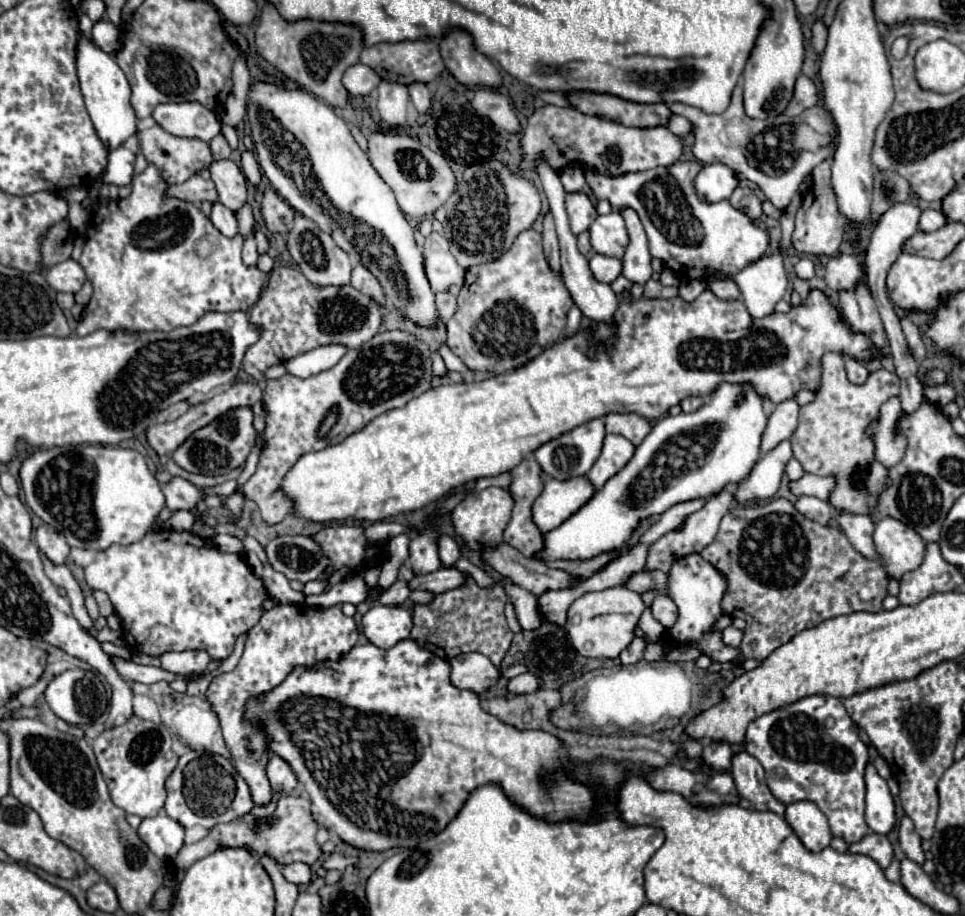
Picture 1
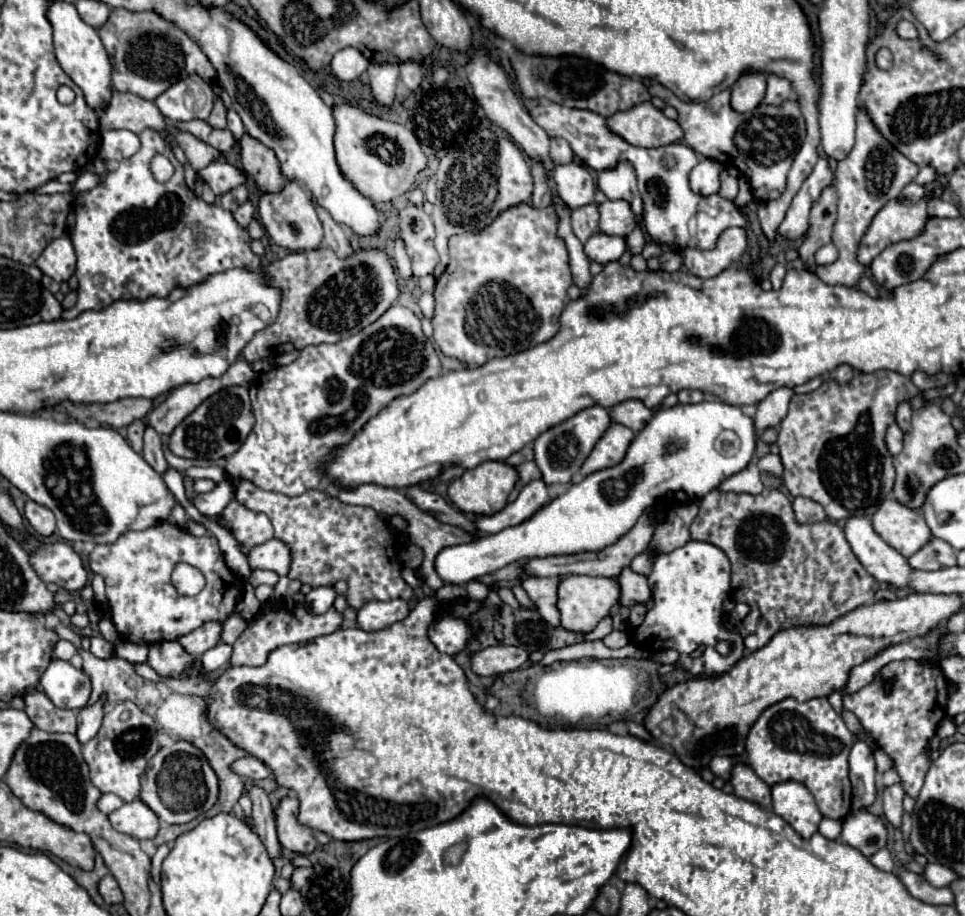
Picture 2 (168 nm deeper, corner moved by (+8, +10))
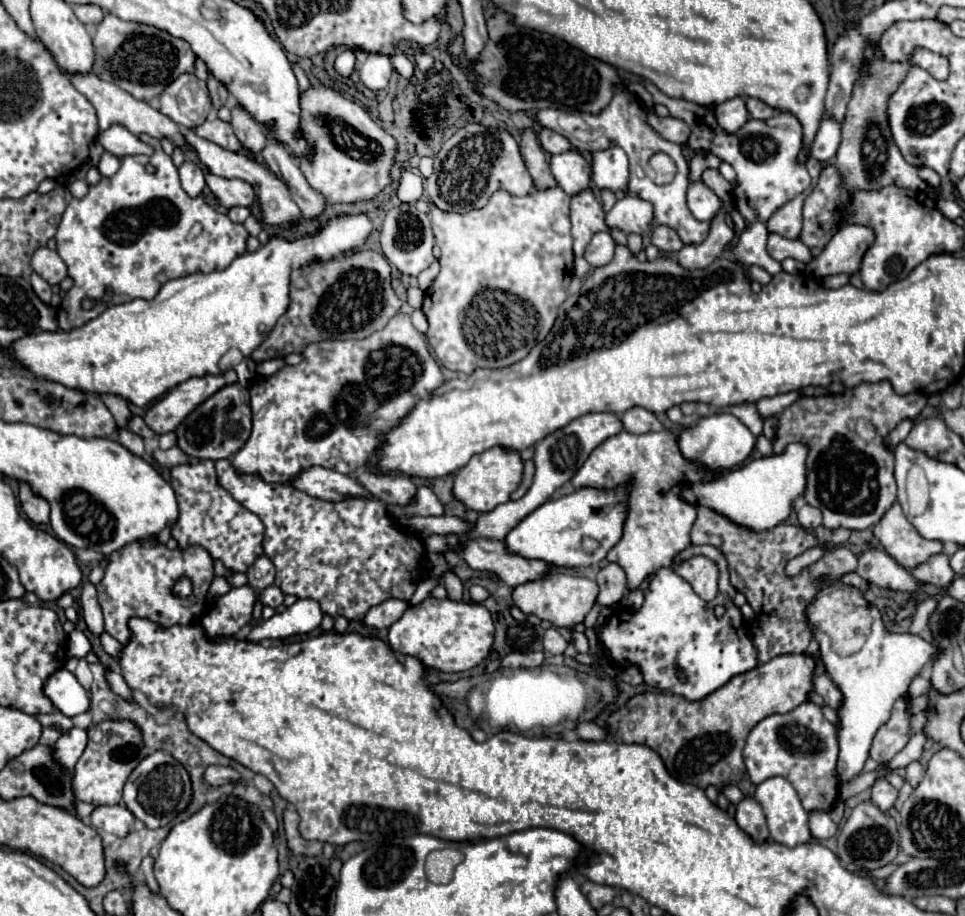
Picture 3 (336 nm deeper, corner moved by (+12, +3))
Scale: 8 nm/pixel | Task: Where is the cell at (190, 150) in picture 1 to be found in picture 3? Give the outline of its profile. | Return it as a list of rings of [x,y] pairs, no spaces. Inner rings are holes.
[[[220,118],[206,120],[204,124],[200,124],[200,126],[196,128],[196,134],[198,134],[198,136],[204,136],[206,140],[212,140],[212,142],[220,144],[222,148],[234,150],[234,152],[242,148],[240,140],[238,140],[236,134],[232,132],[230,122],[224,122],[224,120],[220,120]]]

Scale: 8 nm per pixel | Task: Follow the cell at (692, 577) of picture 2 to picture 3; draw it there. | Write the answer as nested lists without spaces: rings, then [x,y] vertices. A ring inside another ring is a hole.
[[[688,546],[674,562],[682,564],[692,556],[706,556],[716,562],[720,576],[714,600],[702,600],[672,568],[660,568],[650,586],[644,590],[642,608],[630,612],[626,618],[610,616],[598,630],[598,640],[610,662],[614,660],[620,666],[638,666],[642,670],[644,684],[668,690],[688,702],[698,702],[722,688],[730,678],[756,668],[758,654],[750,632],[744,626],[740,608],[732,602],[736,588],[732,588],[728,580],[728,562],[722,552],[712,546]],[[718,604],[726,608],[726,614],[720,620],[714,616],[714,606]],[[678,670],[686,676],[686,682],[678,678]]]

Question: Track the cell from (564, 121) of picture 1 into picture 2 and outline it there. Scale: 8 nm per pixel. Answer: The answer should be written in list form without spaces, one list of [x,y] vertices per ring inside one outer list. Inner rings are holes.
[[[640,103],[624,113],[606,117],[606,125],[630,145],[646,149],[678,143],[684,135],[680,125],[666,119],[662,111],[652,107],[652,103]]]

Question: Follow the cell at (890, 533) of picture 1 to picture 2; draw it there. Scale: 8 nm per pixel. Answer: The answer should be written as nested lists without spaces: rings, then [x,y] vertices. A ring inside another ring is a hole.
[[[886,499],[872,515],[872,527],[904,557],[912,557],[932,537],[922,513],[912,513],[912,509],[904,509],[892,499]]]

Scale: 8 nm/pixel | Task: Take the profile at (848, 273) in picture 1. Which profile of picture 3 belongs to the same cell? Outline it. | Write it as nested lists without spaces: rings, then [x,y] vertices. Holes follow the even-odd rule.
[[[770,234],[768,242],[770,242],[770,246],[768,246],[770,256],[778,262],[782,262],[784,258],[794,258],[794,260],[800,260],[800,262],[812,260],[810,248],[804,246],[800,240],[790,240],[790,238],[784,238],[780,234]]]

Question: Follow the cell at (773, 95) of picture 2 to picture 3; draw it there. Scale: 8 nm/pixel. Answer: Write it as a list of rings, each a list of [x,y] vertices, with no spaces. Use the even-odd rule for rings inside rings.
[[[746,98],[746,108],[748,108],[748,114],[752,118],[756,118],[756,120],[768,120],[768,118],[772,118],[776,114],[774,108],[766,106],[764,102],[760,102],[756,98]]]

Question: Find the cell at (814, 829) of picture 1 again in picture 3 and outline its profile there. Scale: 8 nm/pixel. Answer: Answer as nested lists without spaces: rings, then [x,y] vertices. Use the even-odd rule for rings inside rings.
[[[774,776],[774,778],[760,782],[756,786],[754,800],[764,810],[766,824],[770,830],[770,838],[774,842],[780,842],[784,846],[798,846],[798,844],[806,844],[812,838],[810,828],[808,828],[808,812],[802,808],[800,798],[796,796],[796,790],[792,788],[792,784],[788,784],[788,780],[784,780],[782,776]]]

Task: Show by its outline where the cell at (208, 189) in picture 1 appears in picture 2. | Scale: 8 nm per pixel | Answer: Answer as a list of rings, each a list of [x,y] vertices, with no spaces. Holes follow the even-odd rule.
[[[214,161],[206,169],[198,171],[198,179],[204,181],[206,185],[210,185],[210,189],[216,195],[222,195],[222,193],[226,193],[246,181],[242,171],[238,171],[234,165],[222,163],[222,161]]]

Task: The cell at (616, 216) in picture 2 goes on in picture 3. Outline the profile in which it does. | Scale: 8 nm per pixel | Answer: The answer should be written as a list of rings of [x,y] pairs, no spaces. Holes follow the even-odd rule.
[[[626,194],[624,198],[616,200],[612,210],[606,214],[606,224],[610,228],[620,228],[626,234],[630,232],[644,234],[646,230],[652,228],[652,218],[654,208],[648,200]]]

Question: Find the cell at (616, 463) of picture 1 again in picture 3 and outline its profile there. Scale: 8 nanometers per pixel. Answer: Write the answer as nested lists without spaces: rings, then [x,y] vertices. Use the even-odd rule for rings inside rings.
[[[624,430],[616,436],[610,436],[598,448],[592,450],[584,466],[574,474],[570,482],[576,490],[612,490],[620,484],[630,486],[628,498],[634,498],[634,504],[628,504],[620,542],[606,556],[608,562],[616,562],[624,568],[628,590],[636,590],[648,574],[672,566],[674,556],[678,556],[690,546],[690,528],[696,520],[696,506],[682,500],[680,492],[686,480],[700,482],[708,480],[710,476],[710,470],[686,460],[680,454],[676,432],[672,430],[648,434],[630,434]]]

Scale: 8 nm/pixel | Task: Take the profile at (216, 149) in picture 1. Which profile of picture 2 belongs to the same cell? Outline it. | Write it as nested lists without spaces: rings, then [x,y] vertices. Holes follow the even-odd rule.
[[[216,99],[214,109],[212,109],[210,117],[206,119],[206,123],[208,123],[212,129],[224,129],[224,127],[226,127],[226,109],[224,109],[224,105],[222,105],[222,99]]]

